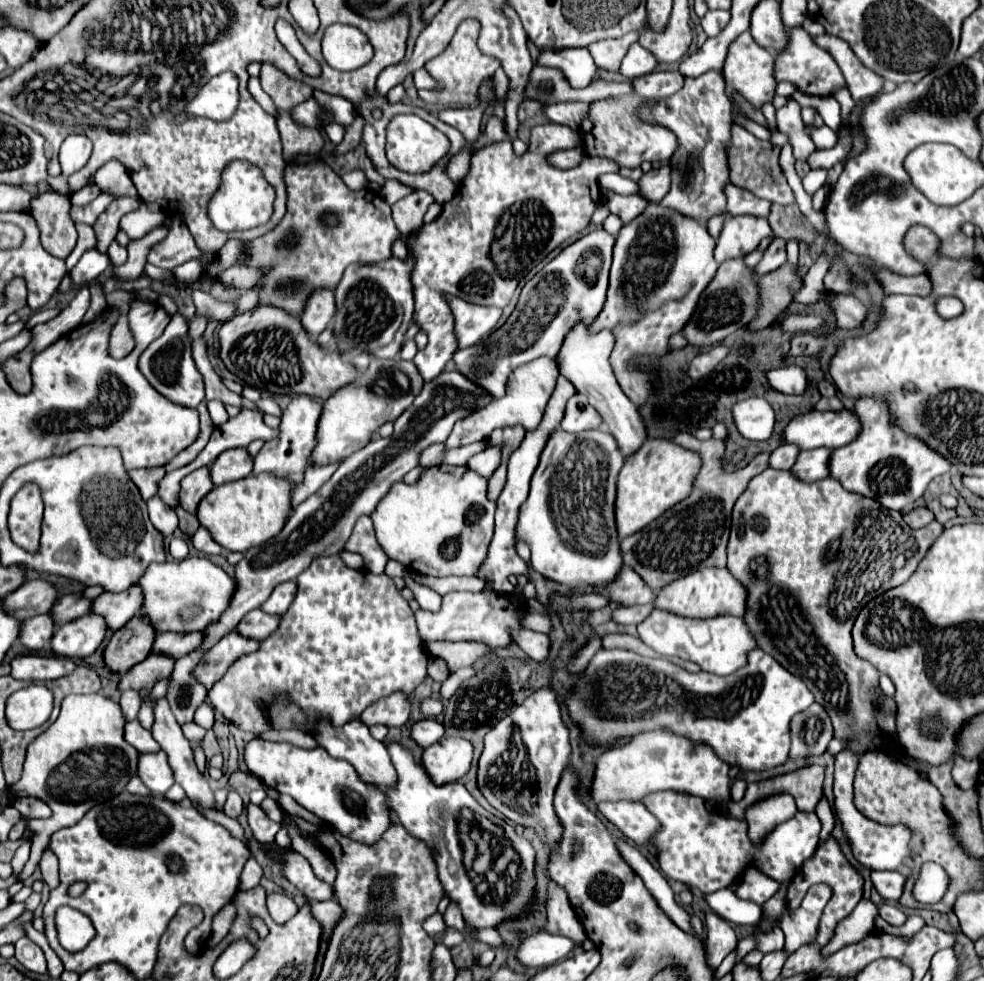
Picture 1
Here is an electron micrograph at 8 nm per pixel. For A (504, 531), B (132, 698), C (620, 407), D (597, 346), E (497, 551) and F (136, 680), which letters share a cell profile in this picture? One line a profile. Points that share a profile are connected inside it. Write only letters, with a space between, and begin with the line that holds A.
A E
B
C D
F

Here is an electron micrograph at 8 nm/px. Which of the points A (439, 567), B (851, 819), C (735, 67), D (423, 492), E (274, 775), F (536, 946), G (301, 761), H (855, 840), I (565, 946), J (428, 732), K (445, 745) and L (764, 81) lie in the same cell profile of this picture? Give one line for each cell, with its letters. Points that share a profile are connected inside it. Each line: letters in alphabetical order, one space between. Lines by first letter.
A D
B H
C L
E G
F I
J
K

